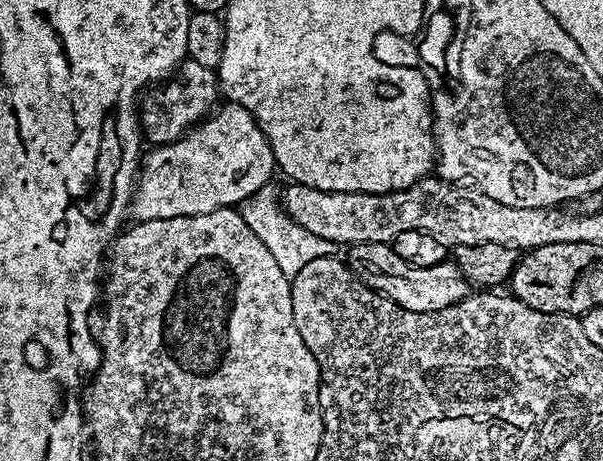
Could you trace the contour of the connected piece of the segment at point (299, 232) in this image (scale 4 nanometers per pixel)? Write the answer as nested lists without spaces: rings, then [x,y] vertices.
[[[269,183],[264,188],[258,190],[254,195],[246,198],[238,205],[240,217],[258,234],[258,238],[265,243],[270,254],[274,255],[274,260],[281,267],[282,272],[289,278],[296,276],[299,270],[309,262],[314,262],[316,258],[337,255],[338,246],[328,239],[319,238],[318,235],[310,233],[304,226],[299,226],[288,213],[284,211],[282,205],[281,189],[275,187],[275,183]]]

